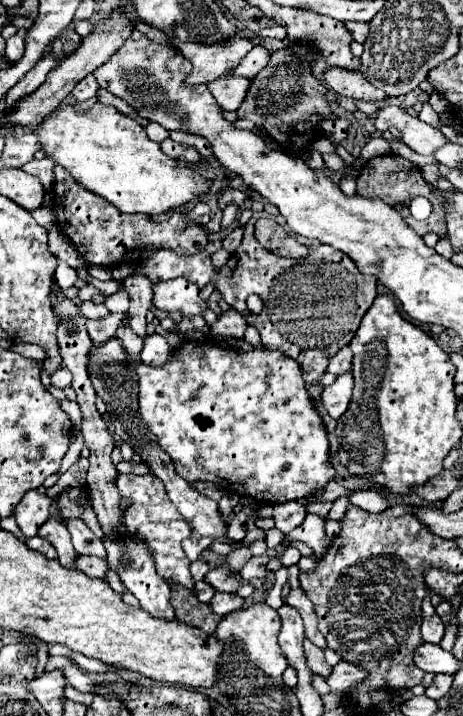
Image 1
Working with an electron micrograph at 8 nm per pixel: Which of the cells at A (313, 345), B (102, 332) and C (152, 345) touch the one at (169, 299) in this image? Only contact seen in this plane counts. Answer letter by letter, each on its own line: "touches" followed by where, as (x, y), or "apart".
A: touches (183, 278)
B: apart
C: apart

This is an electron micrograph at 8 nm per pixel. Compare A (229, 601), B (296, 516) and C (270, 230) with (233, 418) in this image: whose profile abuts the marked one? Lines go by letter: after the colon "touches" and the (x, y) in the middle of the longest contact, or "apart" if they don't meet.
A: apart
B: touches (285, 501)
C: apart

